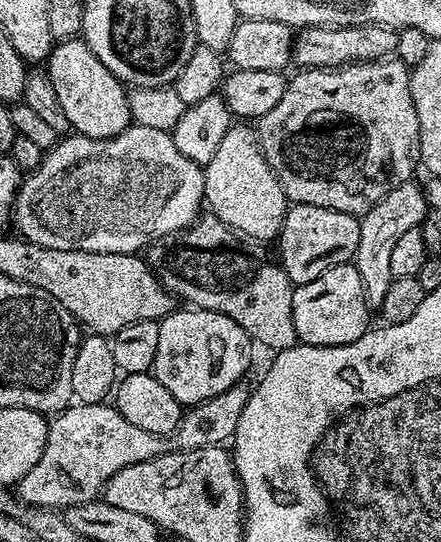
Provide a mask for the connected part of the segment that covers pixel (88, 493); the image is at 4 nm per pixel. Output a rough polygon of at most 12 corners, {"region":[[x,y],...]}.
{"region":[[113,404],[49,423],[18,497],[95,501],[116,472],[168,449]]}

